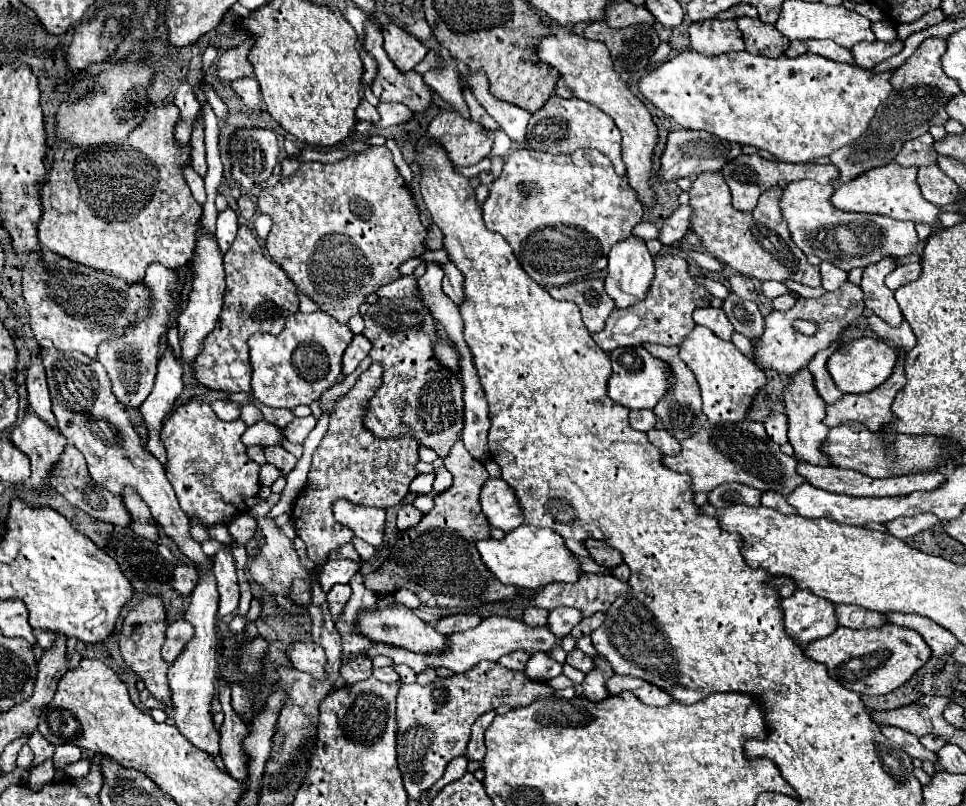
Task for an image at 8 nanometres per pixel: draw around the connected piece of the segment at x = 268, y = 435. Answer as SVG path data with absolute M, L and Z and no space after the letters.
M266 420L250 426L244 434L242 434L242 442L246 446L274 446L274 444L282 444L286 440L284 436L284 428L276 426L276 424L270 424Z

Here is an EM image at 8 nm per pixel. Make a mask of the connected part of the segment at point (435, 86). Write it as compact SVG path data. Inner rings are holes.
M448 60L446 66L436 66L430 72L424 74L424 82L444 100L448 102L454 112L458 112L460 116L464 116L466 120L470 120L470 112L468 106L462 98L460 92L460 82L458 82L458 68L456 68L456 60Z

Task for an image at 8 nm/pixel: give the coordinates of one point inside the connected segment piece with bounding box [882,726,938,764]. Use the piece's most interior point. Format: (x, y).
(909, 743)

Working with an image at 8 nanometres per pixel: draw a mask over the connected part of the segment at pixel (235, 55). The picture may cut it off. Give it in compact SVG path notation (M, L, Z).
M248 36L244 42L240 42L234 48L228 48L226 52L220 54L218 64L216 64L216 76L222 84L230 86L238 78L254 78L252 76L252 64L248 62L248 54L252 50L254 36Z

